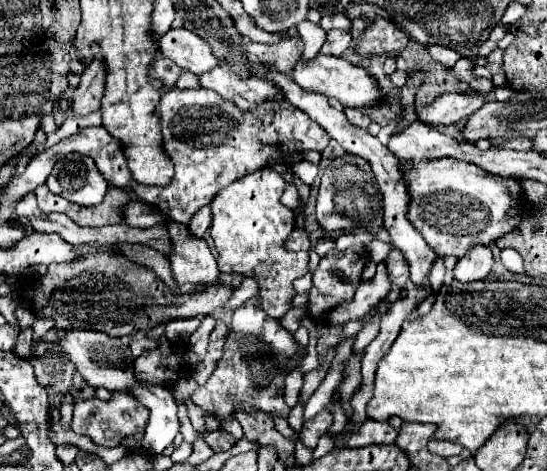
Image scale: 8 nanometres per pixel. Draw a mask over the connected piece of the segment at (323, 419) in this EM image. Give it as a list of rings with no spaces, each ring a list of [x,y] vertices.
[[[321,410],[313,420],[307,420],[307,422],[303,424],[303,428],[301,428],[301,432],[299,432],[299,440],[301,440],[307,448],[313,450],[313,448],[317,446],[319,438],[325,436],[327,428],[331,426],[331,422],[333,422],[331,412],[329,412],[329,410]]]

